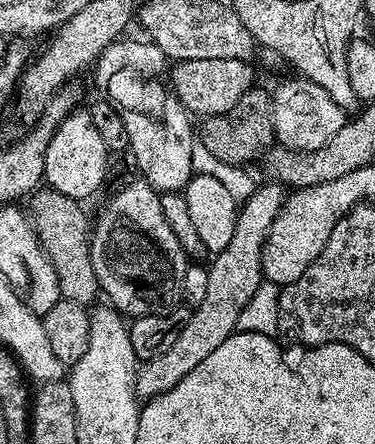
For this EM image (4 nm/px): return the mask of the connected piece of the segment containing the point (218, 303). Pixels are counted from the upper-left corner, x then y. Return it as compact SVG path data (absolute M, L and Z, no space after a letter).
M279 183L267 184L261 184L239 206L234 235L226 249L211 258L213 261L208 265L206 295L202 303L195 305L189 312L182 331L178 331L178 339L174 339L174 344L164 354L143 362L137 368L137 398L151 399L170 391L170 387L182 383L182 379L186 379L186 375L190 375L190 371L194 371L194 367L198 367L198 363L210 355L210 351L222 347L222 343L226 343L226 339L237 332L236 324L238 315L242 315L242 307L250 303L254 291L258 291L264 281L262 247L278 211L284 206L285 186Z

